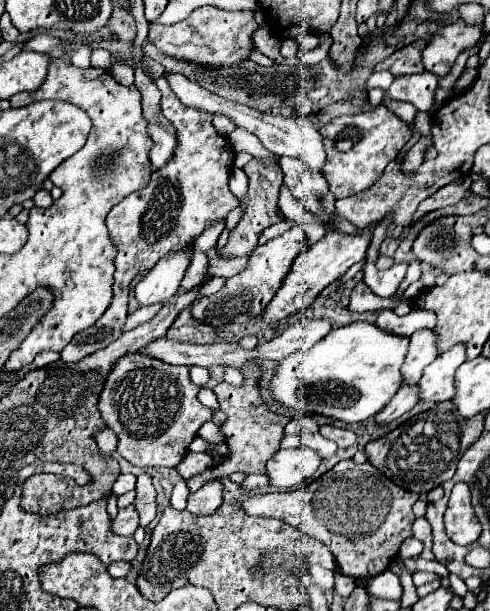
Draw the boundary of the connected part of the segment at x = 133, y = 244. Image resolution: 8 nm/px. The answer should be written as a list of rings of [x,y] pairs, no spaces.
[[[156,78],[154,82],[162,92],[162,114],[172,122],[172,126],[176,126],[176,156],[172,156],[160,170],[152,172],[146,188],[132,192],[110,210],[106,224],[112,244],[118,250],[114,258],[114,298],[104,316],[92,328],[76,334],[72,342],[60,352],[64,362],[78,362],[80,358],[90,356],[92,352],[116,340],[122,334],[122,326],[128,316],[126,308],[130,282],[138,274],[150,270],[168,252],[192,242],[208,224],[226,218],[228,212],[238,206],[238,198],[228,188],[236,156],[228,136],[222,136],[212,126],[210,114],[204,114],[204,110],[196,110],[192,106],[184,106],[172,94],[166,78]]]

